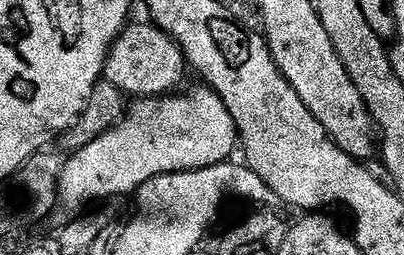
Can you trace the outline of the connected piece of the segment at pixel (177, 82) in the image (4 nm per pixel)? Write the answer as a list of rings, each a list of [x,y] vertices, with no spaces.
[[[126,24],[113,40],[105,60],[104,80],[111,82],[124,95],[133,96],[133,99],[163,97],[180,90],[181,80],[187,74],[187,62],[181,48],[154,24],[133,24]]]

